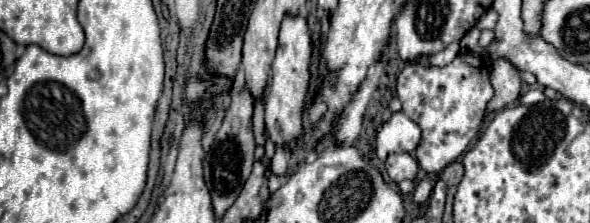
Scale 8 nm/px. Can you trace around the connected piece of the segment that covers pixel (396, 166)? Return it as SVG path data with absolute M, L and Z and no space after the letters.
M390 154L386 160L386 172L388 176L400 184L402 180L414 180L416 172L418 172L418 162L412 154Z

